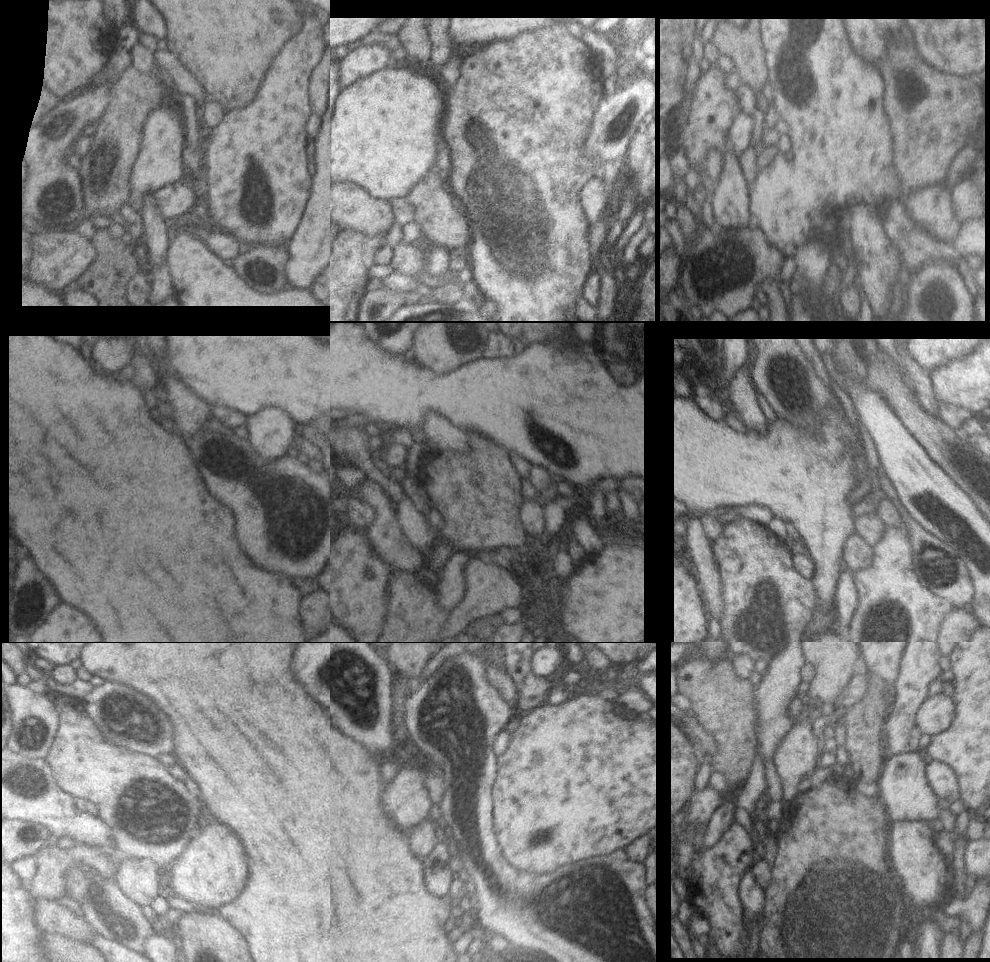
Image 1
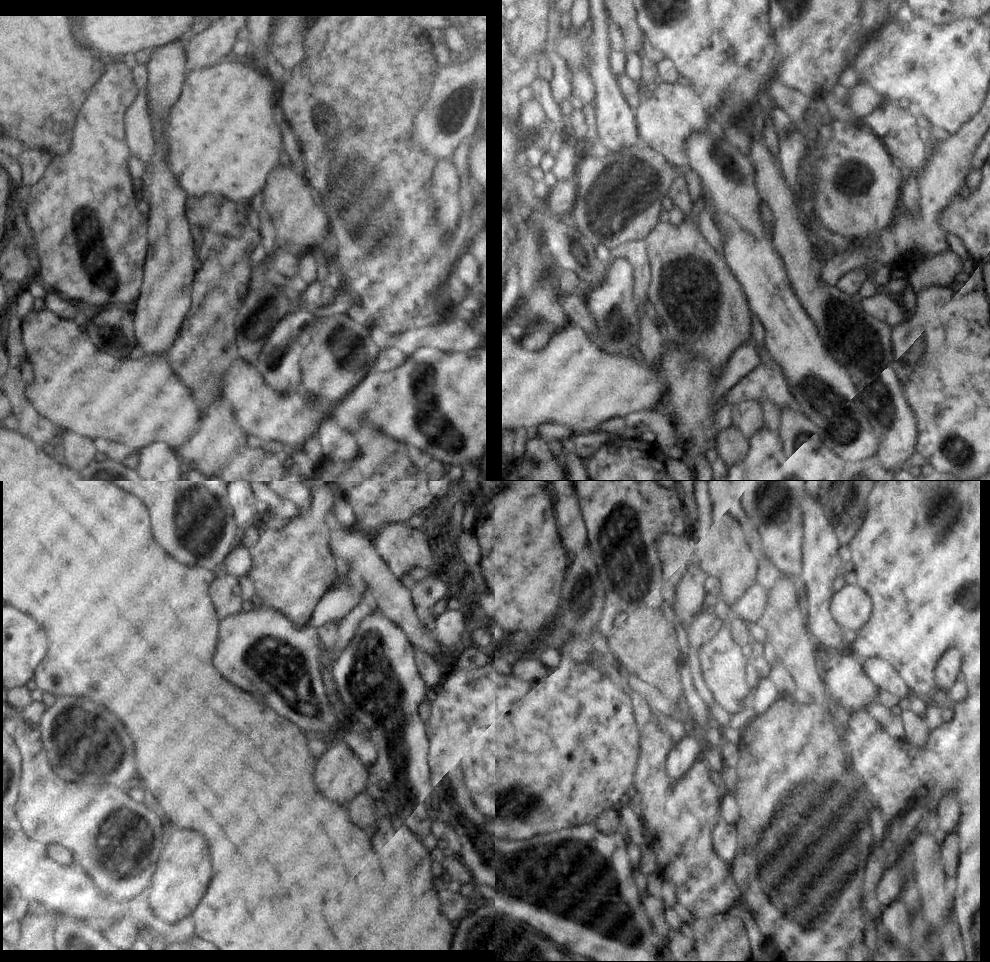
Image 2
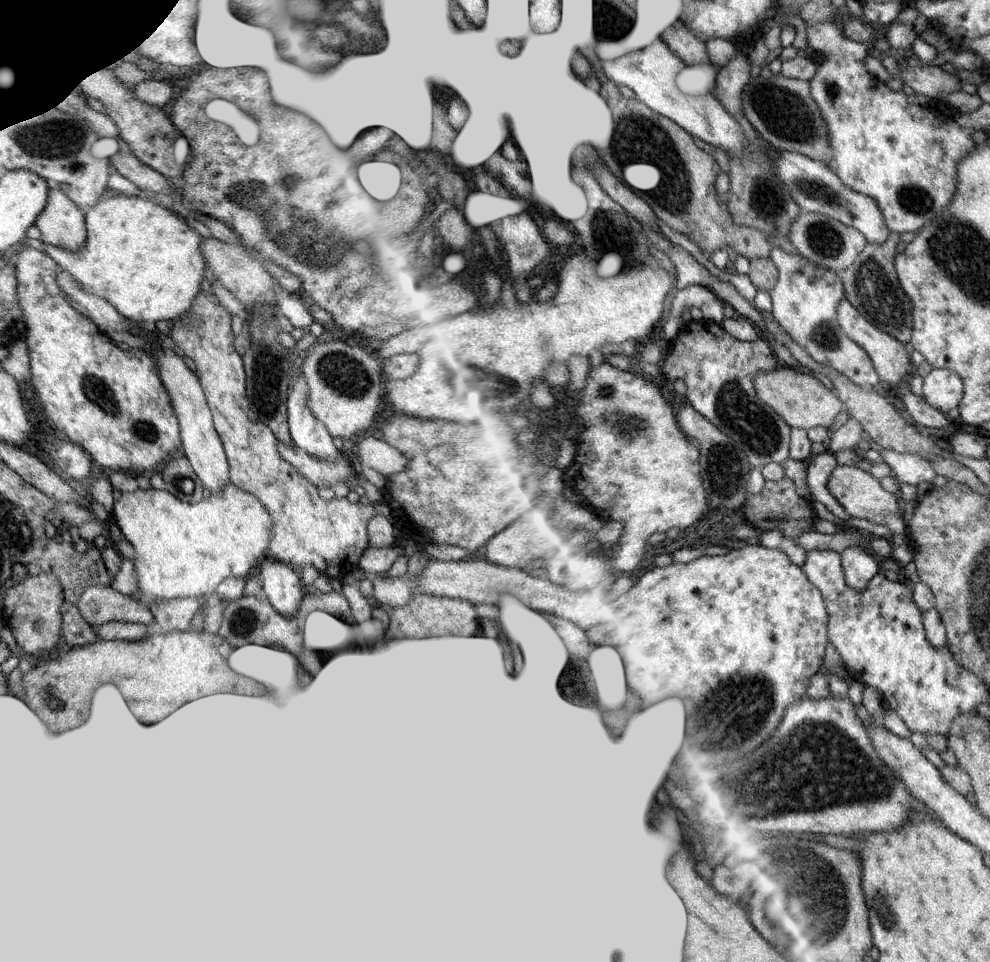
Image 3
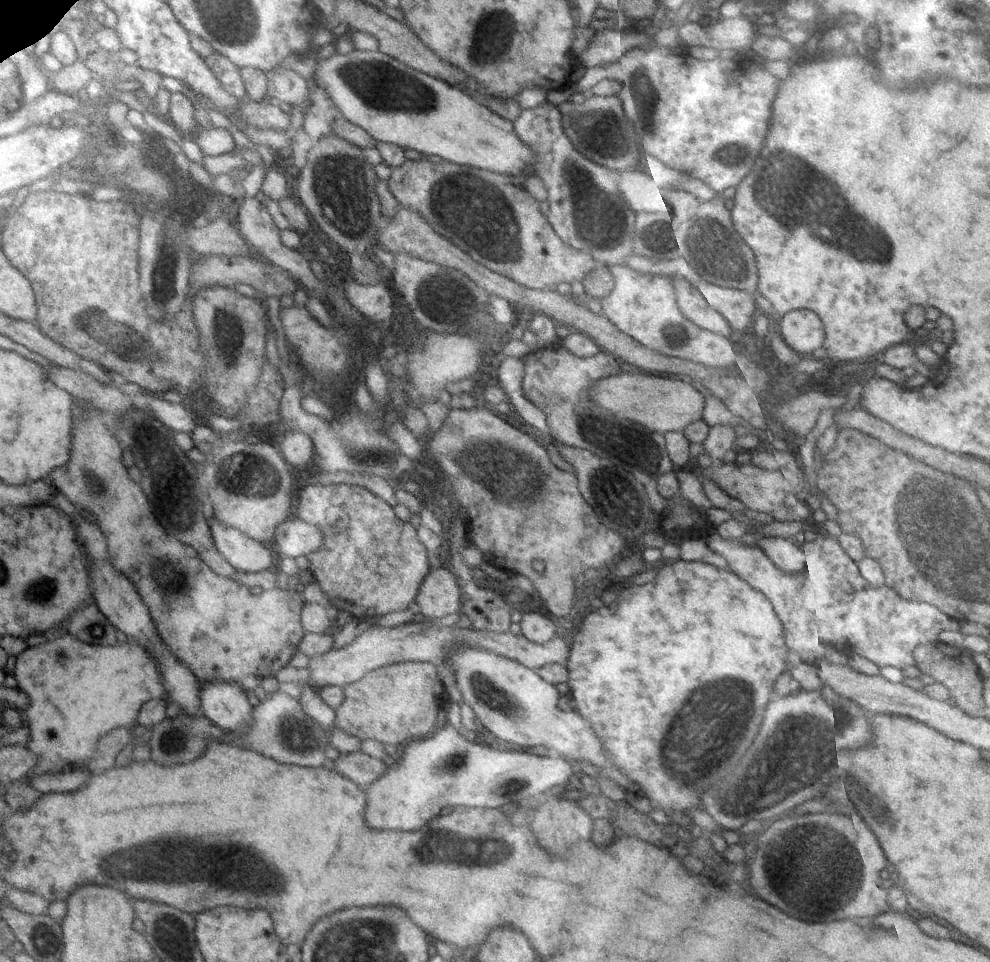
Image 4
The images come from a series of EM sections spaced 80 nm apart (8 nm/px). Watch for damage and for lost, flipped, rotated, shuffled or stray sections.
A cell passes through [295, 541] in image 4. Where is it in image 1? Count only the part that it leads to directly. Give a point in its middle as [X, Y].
[442, 435]

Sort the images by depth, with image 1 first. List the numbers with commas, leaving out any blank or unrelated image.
1, 2, 3, 4

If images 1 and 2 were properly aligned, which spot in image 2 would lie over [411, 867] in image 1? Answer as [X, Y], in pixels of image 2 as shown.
[361, 833]

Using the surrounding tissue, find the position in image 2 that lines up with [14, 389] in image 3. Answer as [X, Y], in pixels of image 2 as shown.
[15, 181]

